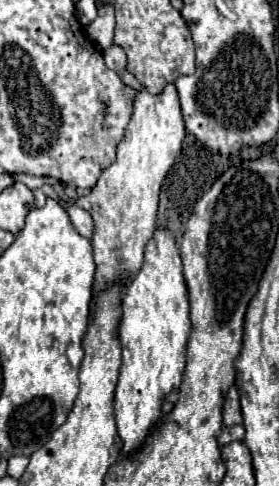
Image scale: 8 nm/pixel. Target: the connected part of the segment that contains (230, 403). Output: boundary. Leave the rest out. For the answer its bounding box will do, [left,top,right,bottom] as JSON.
[224,388,242,426]

